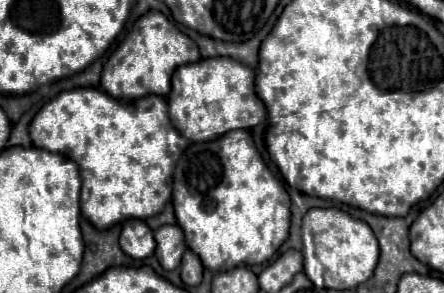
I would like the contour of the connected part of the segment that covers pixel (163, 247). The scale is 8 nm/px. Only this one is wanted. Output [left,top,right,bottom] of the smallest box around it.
[154,224,185,270]

